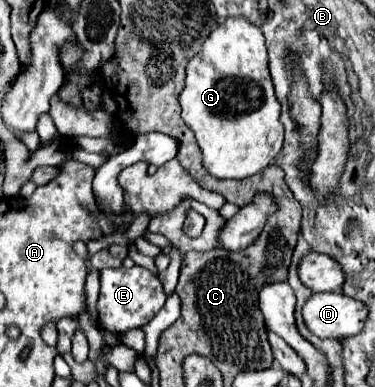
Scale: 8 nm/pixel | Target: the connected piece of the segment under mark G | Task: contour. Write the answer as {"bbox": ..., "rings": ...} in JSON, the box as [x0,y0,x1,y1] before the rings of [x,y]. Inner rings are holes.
{"bbox":[179,17,283,179],"rings":[[[229,17],[225,19],[221,25],[217,25],[211,35],[207,37],[207,41],[203,43],[203,49],[197,53],[197,57],[193,57],[189,63],[187,63],[187,79],[185,79],[185,87],[183,91],[179,93],[179,103],[181,103],[181,117],[185,121],[185,125],[193,131],[195,139],[197,139],[197,145],[201,149],[201,155],[203,155],[203,167],[217,179],[245,179],[245,177],[251,177],[255,175],[257,171],[269,167],[273,163],[273,159],[277,157],[277,153],[281,151],[281,145],[283,145],[283,125],[279,123],[279,113],[281,113],[281,105],[277,103],[277,97],[275,97],[275,91],[273,91],[273,81],[271,81],[271,75],[269,75],[269,67],[267,67],[267,49],[265,49],[265,37],[261,35],[261,29],[251,25],[249,21],[241,19],[241,17]]]}

